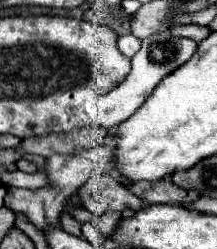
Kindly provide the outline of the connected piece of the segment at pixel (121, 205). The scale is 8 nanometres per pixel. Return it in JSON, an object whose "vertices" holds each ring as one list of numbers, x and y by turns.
{"vertices":[[109,174,87,180,87,184,79,188,79,198,83,200,85,208,95,216,105,214,107,210,123,212,125,208,137,212,145,206,141,198,137,198,127,186,121,186]]}

